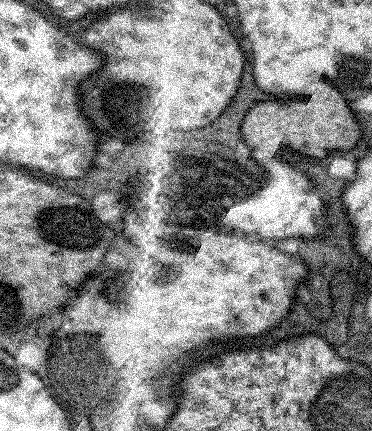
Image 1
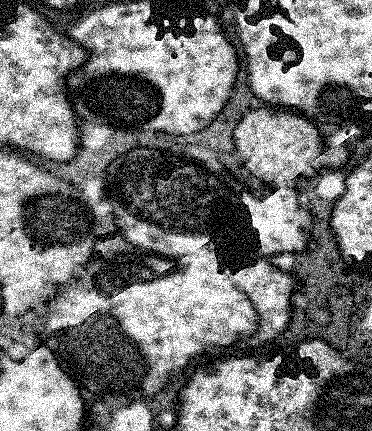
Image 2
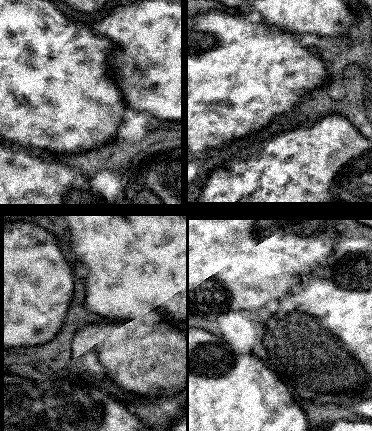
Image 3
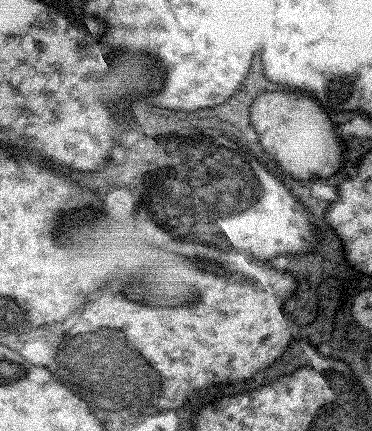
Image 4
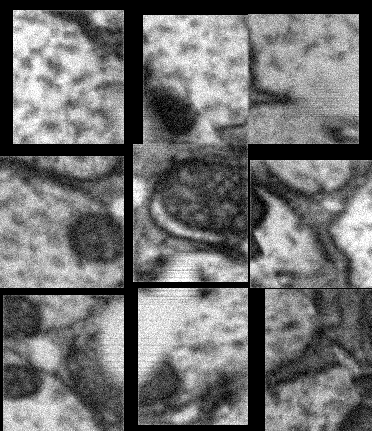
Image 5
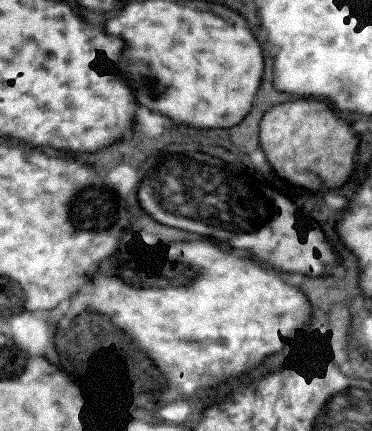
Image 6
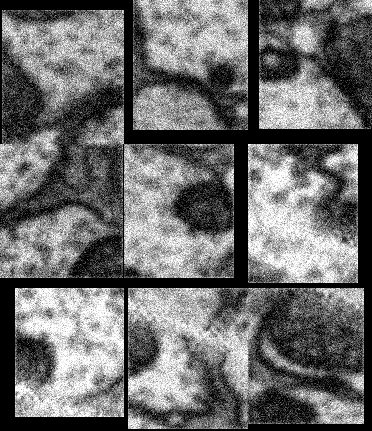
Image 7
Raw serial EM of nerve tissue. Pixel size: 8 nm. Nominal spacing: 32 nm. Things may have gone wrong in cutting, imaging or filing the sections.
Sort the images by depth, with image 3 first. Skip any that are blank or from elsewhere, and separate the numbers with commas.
3, 6, 5, 7, 4, 1, 2

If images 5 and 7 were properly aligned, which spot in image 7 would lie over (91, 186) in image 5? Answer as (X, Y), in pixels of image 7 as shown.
(206, 157)

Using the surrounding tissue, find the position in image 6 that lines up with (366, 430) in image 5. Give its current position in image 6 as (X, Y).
(336, 419)

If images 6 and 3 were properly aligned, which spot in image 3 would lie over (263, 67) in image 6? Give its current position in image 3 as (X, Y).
(71, 286)

